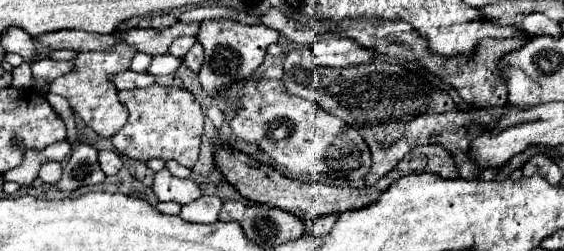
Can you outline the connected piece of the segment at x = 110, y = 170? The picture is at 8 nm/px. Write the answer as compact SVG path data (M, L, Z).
M99 151L99 163L105 175L115 175L121 169L121 157L117 151Z

